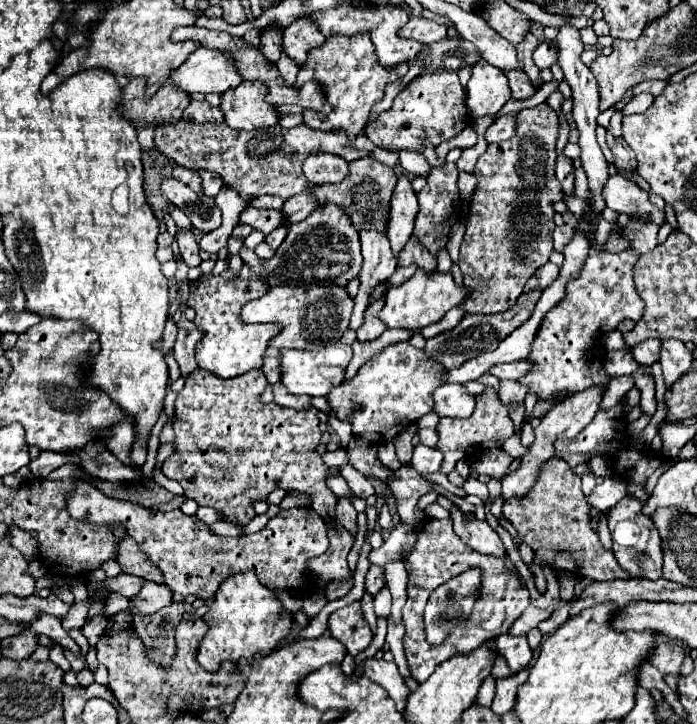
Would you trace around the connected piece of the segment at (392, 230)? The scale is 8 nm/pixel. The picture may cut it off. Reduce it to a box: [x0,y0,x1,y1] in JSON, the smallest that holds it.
[387,176,417,256]

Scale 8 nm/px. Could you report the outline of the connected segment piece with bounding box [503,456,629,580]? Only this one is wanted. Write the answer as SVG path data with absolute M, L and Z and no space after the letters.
M553 456L541 470L537 484L523 500L509 500L503 504L505 518L515 526L519 538L527 542L535 552L535 564L549 564L555 572L577 572L593 580L629 578L613 556L599 542L599 536L591 530L587 516L587 500L581 492L581 476L559 456Z

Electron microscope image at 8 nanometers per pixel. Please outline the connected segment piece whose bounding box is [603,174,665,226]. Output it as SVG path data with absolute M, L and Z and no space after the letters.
M613 174L607 178L603 186L603 200L615 212L625 212L629 216L649 214L649 220L659 226L665 220L665 214L649 202L647 192L627 180L623 174Z

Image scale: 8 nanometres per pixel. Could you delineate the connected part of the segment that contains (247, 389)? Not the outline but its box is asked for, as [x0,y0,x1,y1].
[163,370,337,524]

